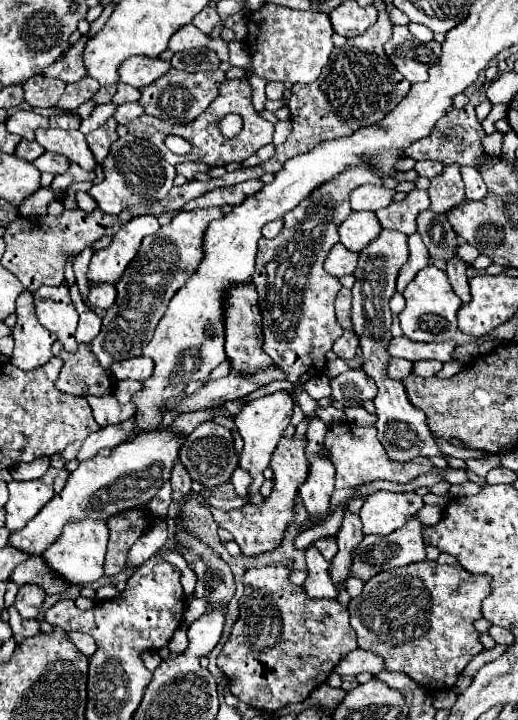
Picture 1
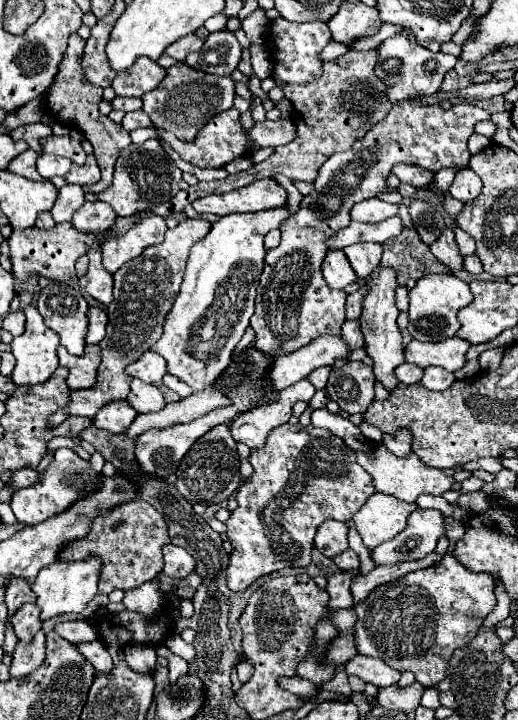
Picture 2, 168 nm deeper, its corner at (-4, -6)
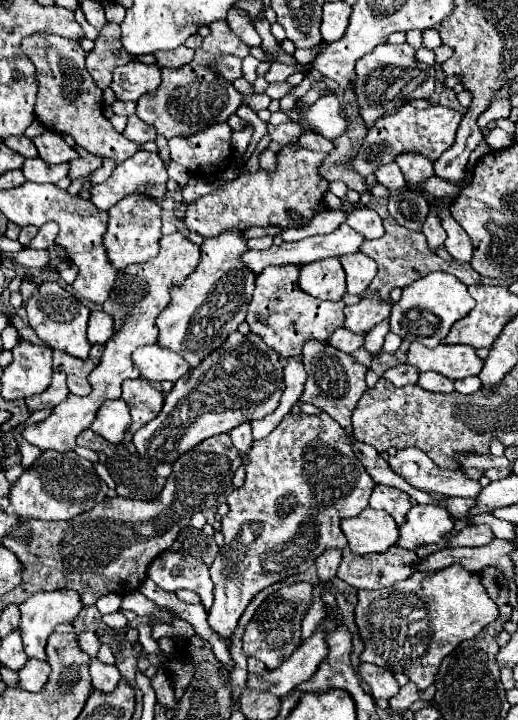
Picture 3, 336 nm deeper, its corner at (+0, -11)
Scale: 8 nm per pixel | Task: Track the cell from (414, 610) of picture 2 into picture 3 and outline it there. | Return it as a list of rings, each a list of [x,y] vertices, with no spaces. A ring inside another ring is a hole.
[[[460,564],[436,572],[414,572],[392,588],[358,590],[354,620],[364,642],[360,660],[390,670],[392,674],[402,672],[420,690],[426,690],[434,684],[442,658],[462,640],[474,638],[496,618],[498,608],[478,574],[464,570]]]

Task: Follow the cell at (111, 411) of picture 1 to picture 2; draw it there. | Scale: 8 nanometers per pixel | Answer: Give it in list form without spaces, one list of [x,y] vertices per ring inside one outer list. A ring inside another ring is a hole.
[[[118,399],[118,401],[104,405],[96,413],[94,425],[100,429],[106,429],[110,433],[124,433],[130,427],[130,423],[134,421],[134,417],[136,417],[136,411],[128,405],[128,401]]]

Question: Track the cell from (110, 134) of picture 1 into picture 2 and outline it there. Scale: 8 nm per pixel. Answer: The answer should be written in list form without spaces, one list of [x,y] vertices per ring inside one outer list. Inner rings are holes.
[[[72,33],[70,39],[68,39],[68,47],[64,51],[64,57],[62,57],[62,63],[58,65],[58,75],[54,79],[54,83],[48,87],[48,93],[46,93],[46,99],[44,99],[44,105],[46,109],[50,111],[50,115],[60,121],[62,125],[68,125],[68,127],[74,127],[78,129],[94,147],[94,157],[98,161],[98,167],[102,171],[102,179],[96,183],[96,185],[84,185],[84,191],[90,191],[90,193],[100,193],[100,191],[106,191],[110,185],[112,185],[112,173],[114,173],[114,163],[120,155],[120,151],[124,147],[128,147],[132,143],[130,139],[130,133],[124,131],[122,125],[114,123],[110,117],[102,115],[98,111],[98,103],[102,101],[102,89],[94,87],[88,83],[86,75],[84,75],[84,69],[80,65],[80,59],[82,59],[82,51],[84,51],[84,45],[86,41],[78,35],[78,33]]]

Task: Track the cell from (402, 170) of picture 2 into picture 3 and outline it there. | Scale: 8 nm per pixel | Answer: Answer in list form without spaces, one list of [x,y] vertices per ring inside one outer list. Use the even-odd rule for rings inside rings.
[[[392,162],[392,164],[384,164],[382,168],[376,170],[376,178],[382,186],[386,186],[388,190],[402,190],[406,186],[406,180],[404,180],[404,174],[400,172],[398,164]]]

